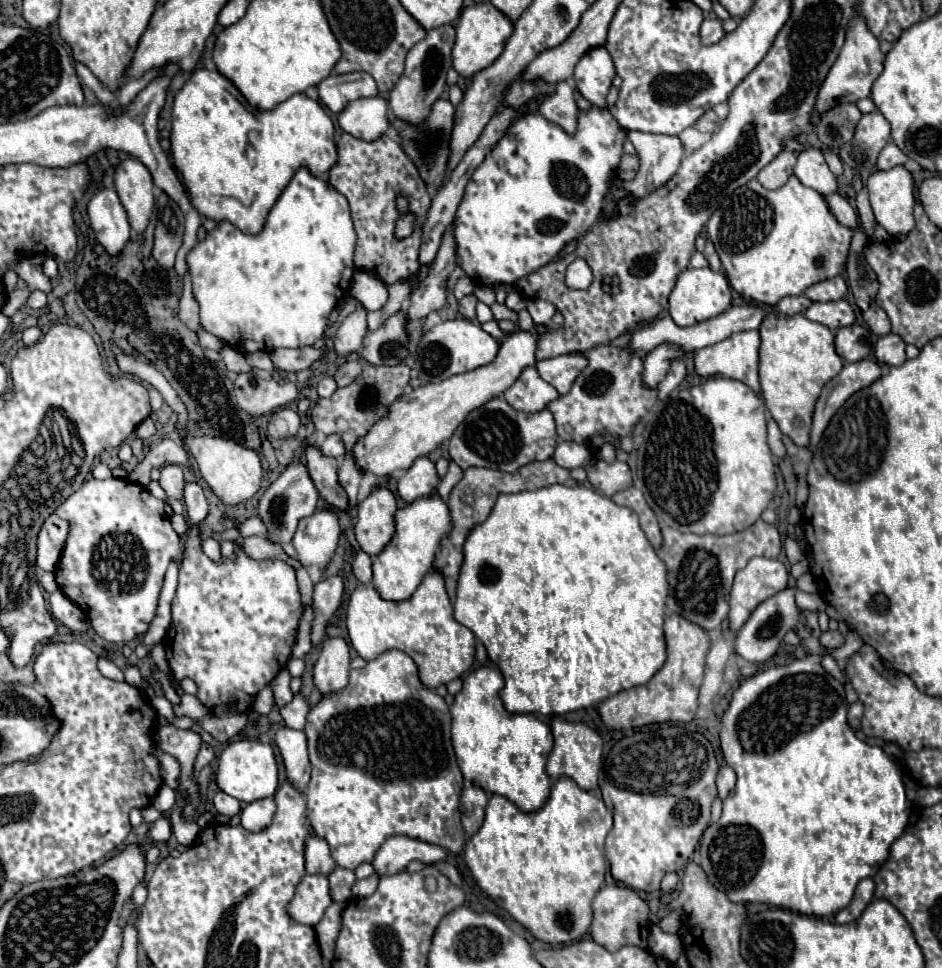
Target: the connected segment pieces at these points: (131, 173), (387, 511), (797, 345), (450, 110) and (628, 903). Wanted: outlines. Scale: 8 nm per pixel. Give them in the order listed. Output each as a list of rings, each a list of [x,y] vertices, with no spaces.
[[[136,158],[122,160],[114,170],[114,188],[126,208],[132,230],[142,234],[154,210],[154,184],[148,168]]]
[[[376,488],[358,504],[356,540],[368,556],[378,556],[392,540],[396,498],[388,488]]]
[[[770,312],[760,326],[760,338],[760,388],[766,408],[784,436],[796,446],[808,446],[812,412],[820,390],[844,366],[834,350],[834,334],[804,314],[784,316]]]
[[[436,100],[436,104],[432,106],[432,112],[428,116],[428,120],[424,120],[420,126],[410,126],[404,124],[396,118],[392,118],[392,126],[398,130],[400,134],[400,142],[404,152],[412,158],[412,162],[416,164],[420,178],[426,182],[432,182],[436,188],[440,188],[446,180],[448,174],[448,156],[450,156],[450,134],[452,134],[452,124],[454,124],[454,106],[448,100]]]
[[[604,886],[594,898],[594,922],[590,926],[590,934],[596,944],[604,946],[608,952],[616,952],[622,946],[638,946],[646,948],[648,944],[648,934],[650,934],[650,924],[648,924],[648,904],[632,890],[626,886]]]

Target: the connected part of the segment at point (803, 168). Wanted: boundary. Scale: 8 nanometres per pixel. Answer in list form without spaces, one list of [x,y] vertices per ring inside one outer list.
[[[808,148],[808,150],[798,154],[794,174],[798,176],[798,180],[804,186],[814,188],[822,196],[838,192],[836,176],[830,172],[830,168],[828,168],[828,164],[826,164],[826,160],[818,148]]]

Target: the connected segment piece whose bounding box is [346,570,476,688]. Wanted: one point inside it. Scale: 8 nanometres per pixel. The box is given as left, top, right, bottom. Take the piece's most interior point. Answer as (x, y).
(423, 626)

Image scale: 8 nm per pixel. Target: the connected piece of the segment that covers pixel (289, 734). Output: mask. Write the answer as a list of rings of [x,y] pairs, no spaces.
[[[282,728],[276,732],[276,746],[284,760],[288,782],[304,792],[310,780],[310,760],[306,752],[306,734],[292,728]]]

